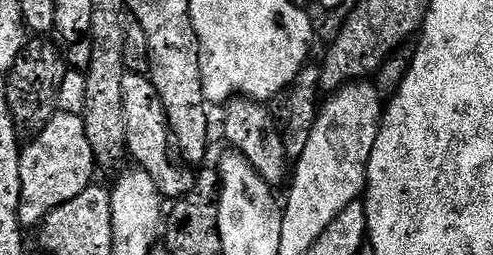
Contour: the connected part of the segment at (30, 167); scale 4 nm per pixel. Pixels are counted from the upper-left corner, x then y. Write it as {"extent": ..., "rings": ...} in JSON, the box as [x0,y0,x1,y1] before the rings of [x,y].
{"extent":[18,111,97,227],"rings":[[[58,111],[51,118],[49,124],[38,134],[34,135],[27,145],[20,151],[18,172],[21,175],[21,196],[19,197],[18,216],[22,227],[36,227],[46,218],[49,211],[53,211],[75,199],[94,181],[93,174],[97,169],[95,154],[92,152],[92,145],[85,136],[85,126],[82,115]]]}

